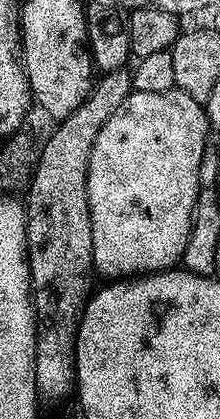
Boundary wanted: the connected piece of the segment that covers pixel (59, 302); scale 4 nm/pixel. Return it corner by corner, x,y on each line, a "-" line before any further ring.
129,69
105,71
95,81
90,88
90,95
87,96
80,104
80,108
76,108
76,112
72,112
66,118
61,119
57,123
58,126
46,138
46,143
43,144
42,150
40,146
40,155
36,160
36,167
32,172
32,179
28,184
28,191
25,193
24,209
26,212
26,260
30,263
30,292
34,303
34,362
40,362
42,352
56,356
62,354
68,360
68,376
75,373
76,367
74,364
74,345
76,344
76,336
78,335
78,319
82,316
82,310
86,307
86,300
92,293
92,285
90,286
90,274
94,270
94,257
92,256
92,220
90,219
90,209
88,208
88,164
92,156
92,148
96,144
96,136
100,136
100,128
104,128
104,124
108,124
108,116
112,116
116,112
116,108
120,108
120,104
124,104
124,100
132,92
132,74

